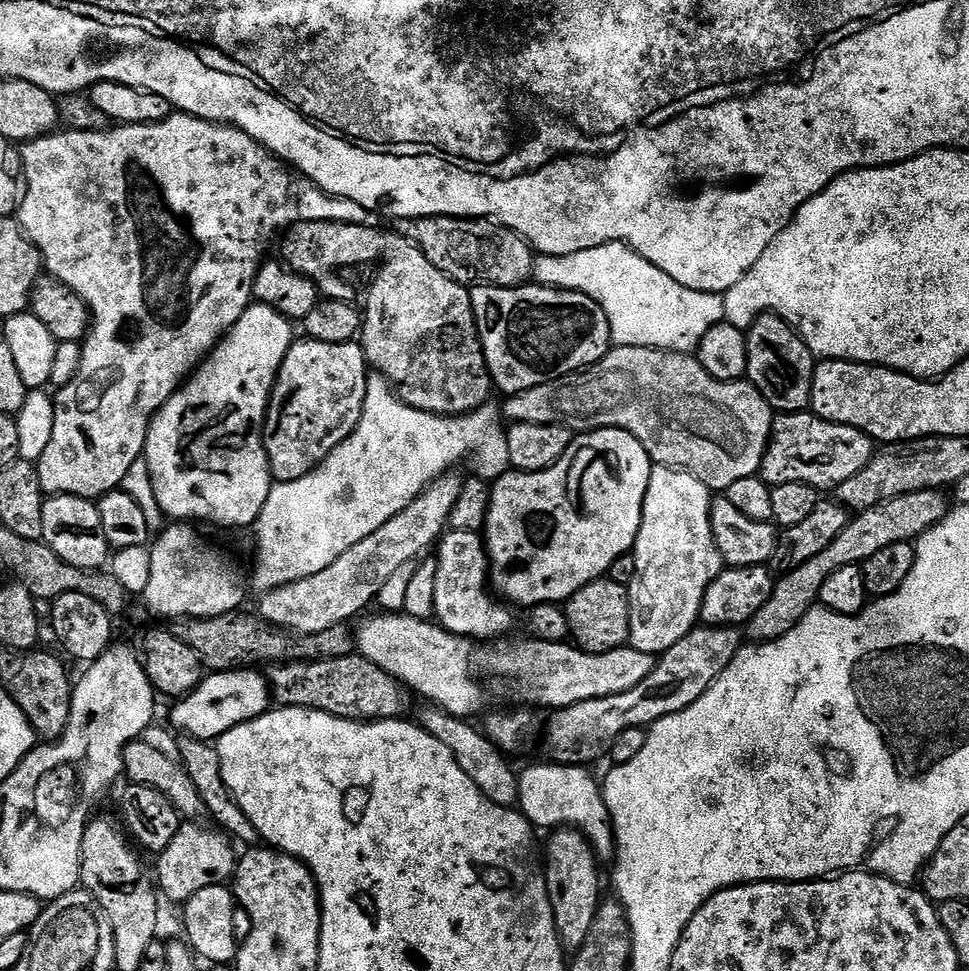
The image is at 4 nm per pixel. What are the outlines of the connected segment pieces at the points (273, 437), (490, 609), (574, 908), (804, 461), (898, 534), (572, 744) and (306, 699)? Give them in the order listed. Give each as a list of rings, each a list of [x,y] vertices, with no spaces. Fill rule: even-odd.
[[[309,338],[301,339],[293,343],[282,362],[268,406],[265,447],[268,449],[273,477],[280,482],[297,480],[310,474],[356,429],[364,413],[368,390],[370,365],[359,343],[331,344]]]
[[[448,530],[438,541],[438,565],[436,567],[436,611],[435,619],[441,628],[459,636],[467,636],[477,642],[488,642],[493,638],[503,637],[512,628],[513,609],[507,603],[499,604],[488,593],[490,589],[490,561],[486,541],[480,532],[466,530]]]
[[[560,826],[551,833],[546,856],[546,879],[548,893],[552,899],[554,922],[560,942],[568,950],[579,950],[594,926],[602,897],[600,897],[600,864],[592,841],[576,828]],[[556,832],[556,833],[555,833]],[[600,863],[600,864],[599,864]],[[548,868],[548,872],[547,872]]]
[[[811,410],[790,412],[781,415],[772,425],[772,440],[764,455],[762,478],[769,486],[806,482],[821,490],[832,490],[862,471],[873,455],[874,441],[862,430],[824,420]]]
[[[931,488],[930,490],[918,490],[914,493],[902,494],[901,497],[890,498],[881,504],[870,506],[864,511],[857,511],[849,519],[846,530],[822,550],[815,558],[810,558],[810,562],[802,562],[802,566],[785,571],[784,577],[775,581],[770,598],[758,614],[754,614],[746,625],[746,632],[752,635],[751,639],[756,642],[765,640],[777,640],[789,632],[794,625],[814,607],[820,599],[822,584],[836,570],[842,570],[842,566],[851,564],[863,565],[882,546],[894,546],[895,544],[907,544],[919,540],[926,530],[931,528],[948,515],[950,503],[944,497],[943,491]]]
[[[697,626],[674,642],[670,650],[663,652],[654,670],[650,670],[650,674],[646,674],[646,678],[642,678],[634,690],[559,709],[548,728],[551,759],[561,764],[592,766],[595,760],[611,753],[614,742],[618,742],[625,730],[649,729],[654,722],[670,714],[678,714],[678,710],[686,710],[686,706],[698,702],[698,698],[710,690],[722,670],[726,670],[726,666],[730,666],[730,662],[734,662],[740,653],[740,632],[741,629],[736,626]]]
[[[359,654],[325,660],[285,660],[273,663],[271,668],[275,703],[285,708],[313,708],[347,720],[394,720],[407,713],[409,689]]]

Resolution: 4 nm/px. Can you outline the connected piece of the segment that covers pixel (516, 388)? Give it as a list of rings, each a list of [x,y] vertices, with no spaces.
[[[525,282],[515,288],[476,286],[471,293],[488,371],[504,394],[525,392],[547,380],[579,372],[597,364],[613,347],[612,322],[606,310],[581,292]]]

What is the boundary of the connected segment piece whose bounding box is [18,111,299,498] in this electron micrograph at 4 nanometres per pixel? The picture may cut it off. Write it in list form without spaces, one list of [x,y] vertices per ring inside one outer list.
[[[177,111],[171,116],[167,116],[162,122],[154,122],[153,124],[125,124],[123,126],[109,126],[106,128],[98,128],[95,130],[52,130],[46,136],[37,136],[25,143],[22,148],[22,163],[24,166],[24,201],[18,213],[18,223],[24,230],[24,235],[36,245],[39,250],[43,263],[46,265],[55,279],[61,280],[64,284],[69,284],[89,305],[89,311],[94,319],[91,321],[88,335],[82,344],[82,359],[80,368],[76,371],[75,378],[59,389],[60,393],[55,393],[56,413],[54,414],[54,434],[50,434],[50,442],[46,446],[46,450],[42,450],[37,468],[39,470],[40,485],[42,490],[48,496],[76,495],[86,496],[89,498],[99,498],[108,492],[115,492],[121,487],[126,478],[126,474],[130,474],[130,466],[134,466],[134,462],[141,459],[144,455],[144,443],[148,437],[148,428],[152,424],[152,417],[162,407],[165,402],[175,394],[177,388],[200,367],[200,361],[223,340],[224,335],[231,330],[233,326],[242,318],[242,314],[253,303],[254,297],[252,288],[256,285],[256,277],[259,276],[262,265],[265,263],[266,255],[264,251],[268,248],[272,236],[287,233],[289,229],[297,223],[299,206],[297,197],[292,190],[292,176],[289,165],[285,163],[280,156],[276,155],[271,149],[260,144],[255,137],[243,129],[237,128],[230,124],[222,124],[215,120],[203,120],[198,116],[190,116],[187,112]]]

